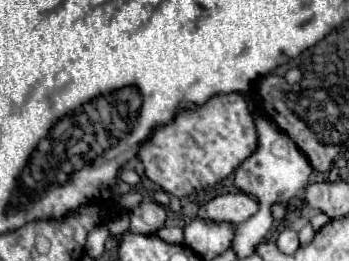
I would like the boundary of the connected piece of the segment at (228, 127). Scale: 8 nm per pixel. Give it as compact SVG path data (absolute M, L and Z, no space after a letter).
M237 93L215 95L203 105L187 105L173 123L159 127L139 149L145 175L163 191L185 197L233 173L257 147L257 131L245 99Z

